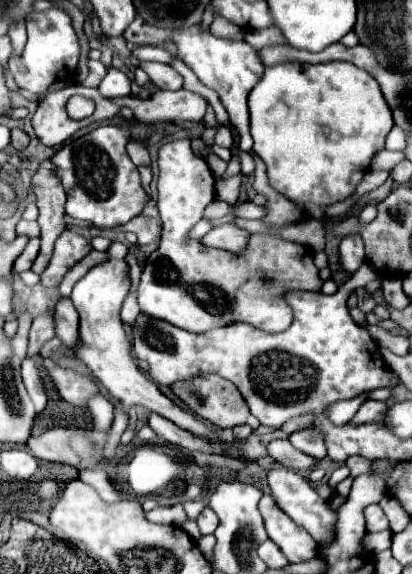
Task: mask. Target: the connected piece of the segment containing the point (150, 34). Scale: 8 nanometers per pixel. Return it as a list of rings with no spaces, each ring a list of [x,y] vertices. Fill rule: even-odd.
[[[139,16],[127,26],[123,32],[123,38],[135,46],[141,44],[157,44],[173,40],[179,48],[179,58],[195,72],[195,76],[211,90],[215,90],[229,114],[229,122],[239,130],[239,148],[245,152],[251,152],[251,134],[249,134],[249,112],[247,112],[247,96],[251,88],[261,80],[265,66],[259,60],[259,52],[249,46],[245,40],[233,42],[215,38],[209,30],[201,30],[201,26],[191,28],[179,28],[179,30],[165,30],[157,26],[145,24]]]

